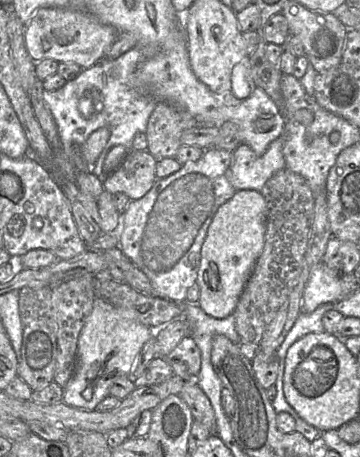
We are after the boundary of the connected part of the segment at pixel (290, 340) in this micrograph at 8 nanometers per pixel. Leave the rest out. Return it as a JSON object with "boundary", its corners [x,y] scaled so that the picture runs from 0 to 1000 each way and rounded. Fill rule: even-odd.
{"boundary":[[[911,663],[886,670],[878,678],[872,678],[864,685],[831,687],[814,716],[806,720],[789,746],[781,751],[781,755],[772,759],[767,768],[769,775],[775,777],[775,790],[781,794],[792,792],[792,781],[800,761],[825,744],[861,729],[903,726],[894,709],[894,694],[908,681],[919,676],[928,676],[928,665]]]}

